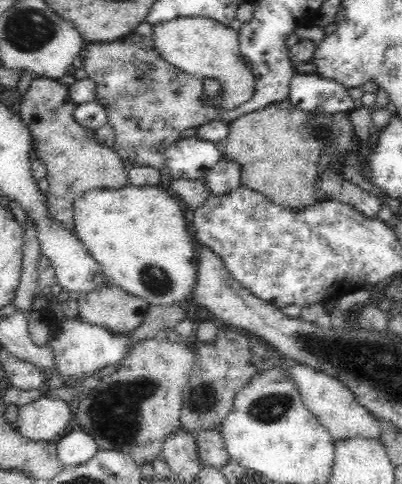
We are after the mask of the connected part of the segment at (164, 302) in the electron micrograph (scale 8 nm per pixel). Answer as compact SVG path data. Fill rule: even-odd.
M128 185L85 193L76 200L74 225L74 235L86 246L105 276L110 278L113 286L120 287L128 295L144 298L149 305L169 307L194 292L198 280L198 252L194 238L190 240L184 212L168 192L157 186Z

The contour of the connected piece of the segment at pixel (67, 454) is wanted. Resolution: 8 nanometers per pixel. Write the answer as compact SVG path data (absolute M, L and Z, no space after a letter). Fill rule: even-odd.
M69 432L57 442L57 457L65 468L73 467L84 464L98 449L86 432Z

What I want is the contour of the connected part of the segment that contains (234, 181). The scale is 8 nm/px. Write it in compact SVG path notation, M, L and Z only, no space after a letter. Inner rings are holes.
M222 156L203 180L211 191L211 196L222 196L224 193L232 192L232 189L241 185L240 164Z

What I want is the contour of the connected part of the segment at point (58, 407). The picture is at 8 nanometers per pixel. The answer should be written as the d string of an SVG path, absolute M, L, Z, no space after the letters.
M42 395L33 402L19 406L17 431L36 442L52 441L64 432L70 422L70 407L62 399Z

